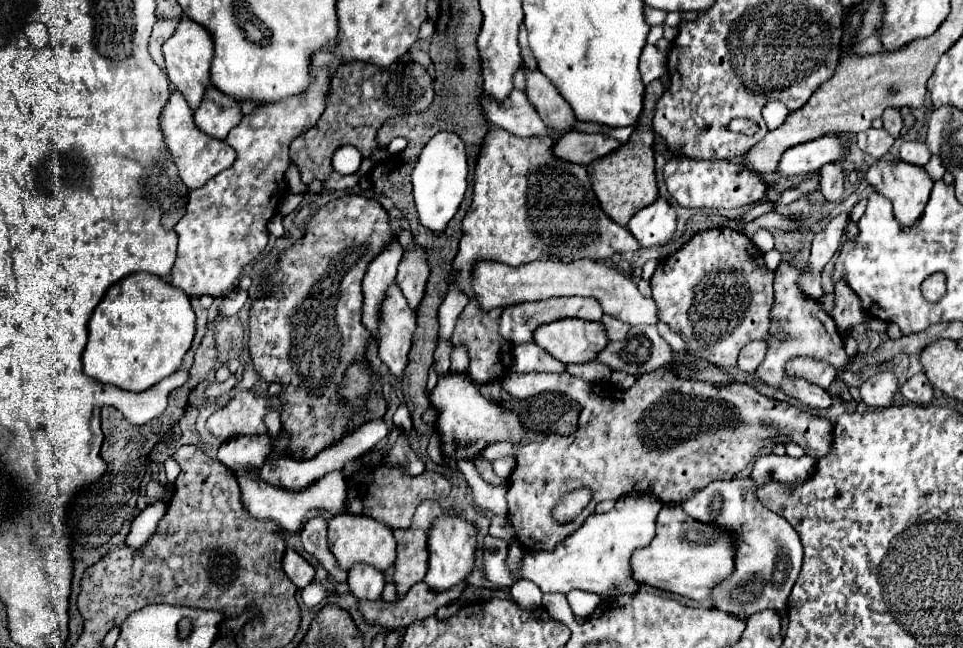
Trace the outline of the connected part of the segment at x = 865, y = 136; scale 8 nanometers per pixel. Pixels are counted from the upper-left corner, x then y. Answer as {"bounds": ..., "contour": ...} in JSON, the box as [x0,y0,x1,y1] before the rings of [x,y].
{"bounds":[857,127,895,159],"contour":[[[873,127],[857,133],[857,139],[859,139],[859,149],[871,155],[873,159],[881,159],[895,141],[893,137],[889,137],[889,133],[885,133],[885,129],[873,129]]]}

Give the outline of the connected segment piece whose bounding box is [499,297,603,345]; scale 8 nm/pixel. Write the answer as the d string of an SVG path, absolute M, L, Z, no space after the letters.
M551 297L551 299L545 299L545 301L513 305L509 309L503 309L501 319L499 319L499 333L505 341L509 341L513 345L521 345L521 343L533 341L533 329L537 329L539 325L551 323L551 321L557 321L557 319L565 319L565 317L601 321L603 309L601 309L599 301L595 301L593 297L591 299L589 297Z

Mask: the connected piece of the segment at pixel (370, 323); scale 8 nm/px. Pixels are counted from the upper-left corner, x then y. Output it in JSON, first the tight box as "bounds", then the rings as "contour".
{"bounds":[363,237,403,339],"contour":[[[393,237],[393,241],[385,245],[379,257],[375,257],[375,261],[369,263],[367,273],[363,277],[363,297],[365,297],[363,323],[373,333],[373,339],[375,339],[377,325],[379,325],[379,307],[381,307],[381,301],[385,299],[385,289],[395,279],[401,257],[403,257],[401,245]]]}

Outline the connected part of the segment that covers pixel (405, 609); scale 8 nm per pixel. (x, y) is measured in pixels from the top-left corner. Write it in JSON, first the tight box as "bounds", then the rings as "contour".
{"bounds":[357,581,467,629],"contour":[[[421,581],[413,585],[407,597],[397,603],[387,603],[383,599],[377,599],[377,601],[359,599],[357,609],[369,625],[379,625],[385,629],[405,629],[413,621],[427,619],[435,615],[439,607],[457,601],[465,587],[467,583],[459,583],[459,585],[449,587],[447,591],[437,593],[427,583]]]}

